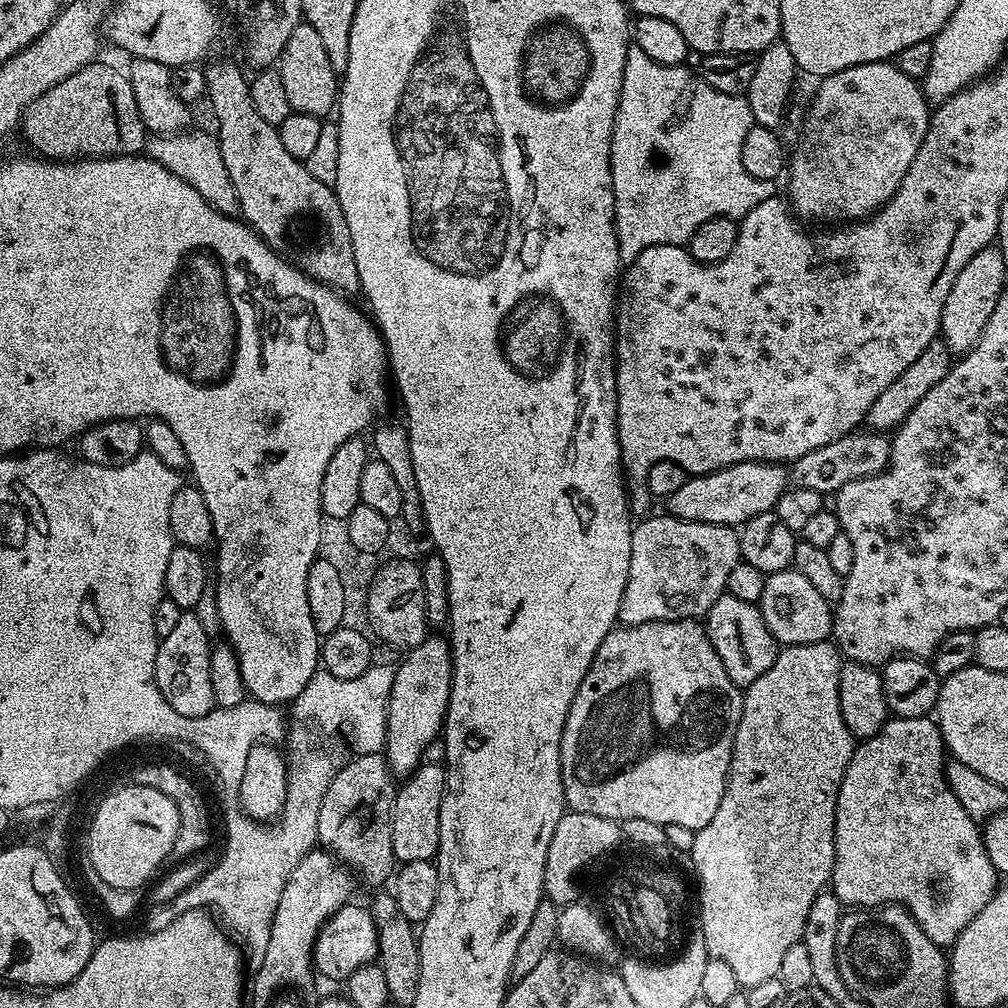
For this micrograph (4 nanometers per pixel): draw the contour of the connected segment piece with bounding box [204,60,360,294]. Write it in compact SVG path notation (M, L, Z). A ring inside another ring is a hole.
M216 60L204 68L206 100L212 103L212 116L216 119L214 135L220 141L222 162L226 162L226 174L234 182L236 197L240 203L239 215L249 228L253 228L274 251L280 253L289 264L297 267L321 284L327 284L344 294L357 293L360 289L358 266L354 262L354 242L350 242L350 226L346 226L346 214L338 202L333 185L318 182L310 174L307 163L293 158L282 146L277 125L265 122L250 98L250 80L232 60Z

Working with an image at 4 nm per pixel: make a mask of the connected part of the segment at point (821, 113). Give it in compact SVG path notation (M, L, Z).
M892 62L859 64L853 68L838 70L834 74L823 77L817 84L820 85L816 88L816 101L812 104L812 133L805 138L804 144L797 146L793 156L791 153L790 163L786 168L786 176L789 176L788 192L792 195L792 208L798 215L805 216L808 220L852 220L851 222L859 222L871 217L872 213L885 205L898 190L902 178L905 177L914 156L918 153L918 148L923 142L923 136L927 132L930 104L924 99L924 90L918 81L902 74L902 70Z

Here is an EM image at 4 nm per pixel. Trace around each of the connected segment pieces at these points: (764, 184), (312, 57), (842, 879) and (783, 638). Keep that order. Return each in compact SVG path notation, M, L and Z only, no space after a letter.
M629 43L610 142L610 174L621 261L638 258L650 246L687 245L702 222L715 216L741 218L775 194L777 185L773 181L754 178L742 166L742 142L752 127L754 121L747 95L722 94L688 66L662 66L638 50L636 43Z
M306 22L294 26L290 42L286 42L280 55L278 70L282 74L282 82L286 95L290 97L293 112L324 118L331 108L333 111L337 107L338 73L334 70L334 66L330 66L330 57L326 55L322 37L314 31L314 26Z
M931 715L918 718L902 718L901 716L890 718L882 726L882 730L878 730L878 734L874 734L868 740L859 741L853 747L850 766L846 766L846 774L842 778L842 786L838 790L836 799L836 857L834 858L830 891L845 906L878 908L882 904L898 904L912 915L914 922L918 922L918 926L922 928L926 938L930 938L930 942L941 946L951 946L956 943L962 930L966 930L966 926L970 926L970 922L998 891L998 883L996 884L998 873L990 862L990 856L986 854L981 825L972 820L970 814L966 814L966 810L962 810L962 802L958 802L958 798L954 798L954 790L950 790L948 780L944 776L945 763L944 740Z
M794 570L773 572L766 575L766 586L762 590L759 605L762 618L774 634L774 638L784 646L789 644L809 644L828 640L834 632L834 608L807 578L802 578Z

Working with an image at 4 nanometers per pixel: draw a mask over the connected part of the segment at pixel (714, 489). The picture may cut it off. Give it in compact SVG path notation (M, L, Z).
M761 460L750 462L738 462L725 468L719 468L716 472L692 474L686 482L682 482L679 490L674 490L666 498L667 511L680 520L690 522L706 522L707 524L726 524L729 526L743 526L750 518L754 518L763 512L771 512L776 507L778 498L785 495L790 484L790 472L783 464L767 464Z

